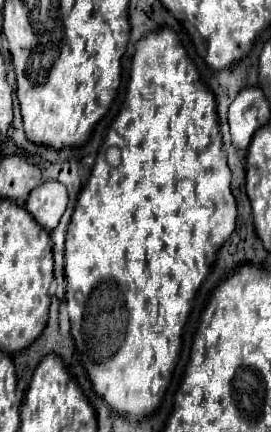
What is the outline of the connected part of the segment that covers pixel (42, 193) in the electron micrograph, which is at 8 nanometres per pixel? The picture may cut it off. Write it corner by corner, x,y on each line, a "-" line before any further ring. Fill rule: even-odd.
48,179
32,189
26,201
26,209
44,229
50,231
58,225
58,219
62,217
66,203
68,203
66,187
54,179

